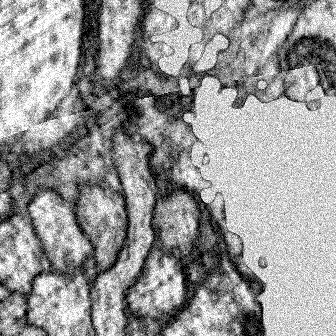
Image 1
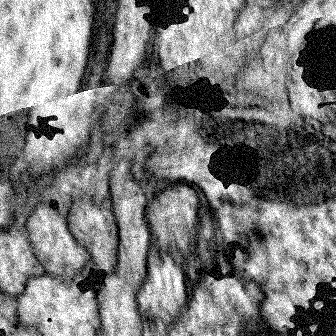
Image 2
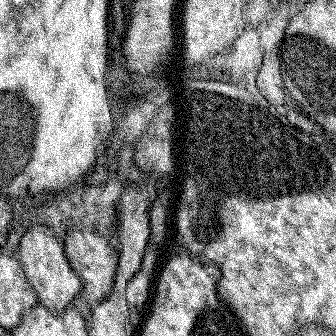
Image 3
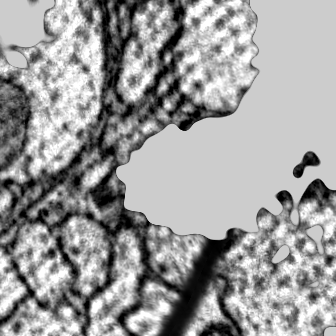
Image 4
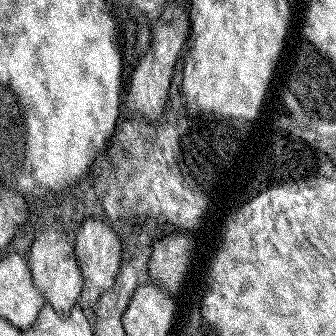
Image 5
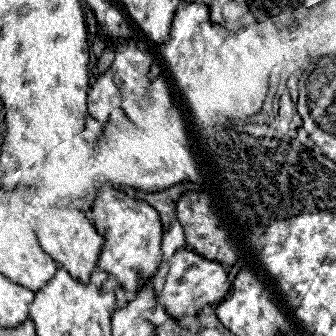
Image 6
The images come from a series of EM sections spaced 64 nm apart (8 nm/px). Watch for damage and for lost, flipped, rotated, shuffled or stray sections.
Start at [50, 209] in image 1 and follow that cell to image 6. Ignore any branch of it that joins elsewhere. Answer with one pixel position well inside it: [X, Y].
[65, 234]

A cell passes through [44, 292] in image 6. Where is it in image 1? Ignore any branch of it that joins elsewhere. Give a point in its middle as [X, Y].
[63, 306]

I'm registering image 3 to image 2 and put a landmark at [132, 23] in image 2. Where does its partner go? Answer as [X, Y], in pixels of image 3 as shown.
[159, 0]

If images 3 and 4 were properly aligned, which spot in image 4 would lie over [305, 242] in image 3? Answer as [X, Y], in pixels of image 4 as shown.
[305, 249]

